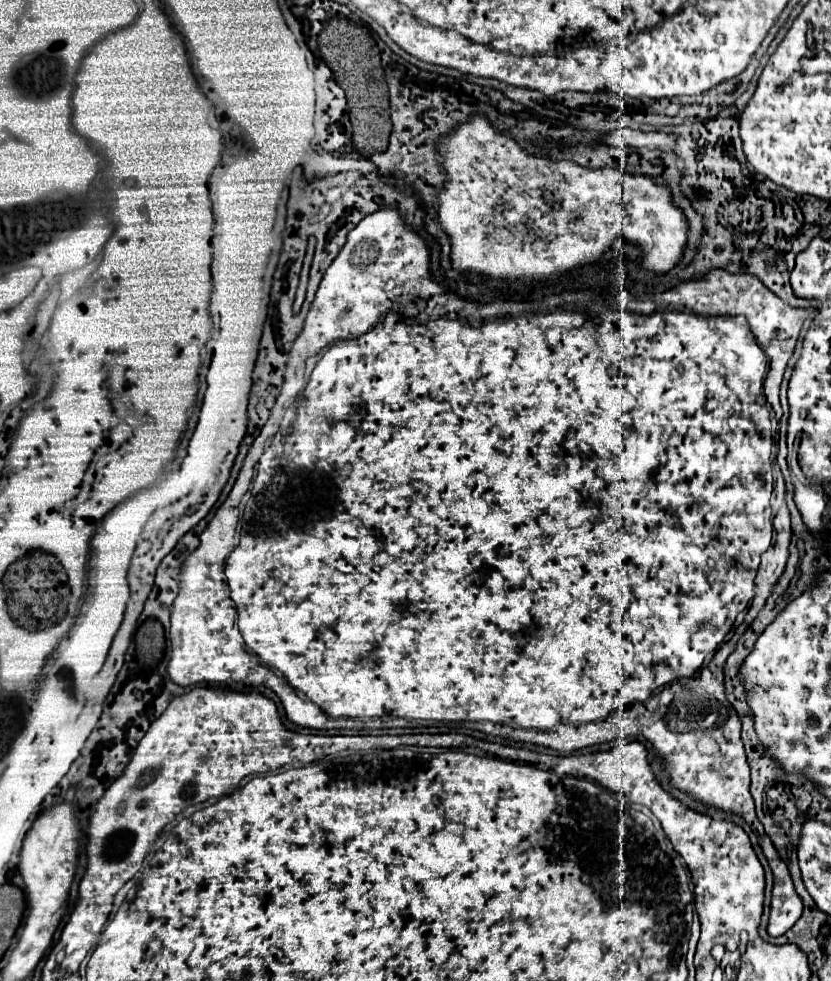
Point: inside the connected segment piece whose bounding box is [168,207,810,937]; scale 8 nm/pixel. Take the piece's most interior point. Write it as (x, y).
(577, 510)

